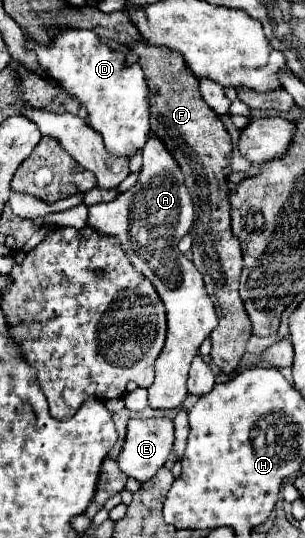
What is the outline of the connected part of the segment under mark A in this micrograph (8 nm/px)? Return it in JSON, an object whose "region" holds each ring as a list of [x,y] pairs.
{"region":[[[153,133],[143,145],[143,165],[137,183],[117,195],[109,203],[97,203],[89,207],[89,225],[107,235],[115,235],[135,271],[151,279],[159,299],[167,313],[167,339],[165,347],[155,361],[155,381],[147,389],[149,405],[153,409],[175,409],[187,397],[187,373],[189,365],[205,337],[217,325],[215,305],[205,291],[203,277],[197,267],[177,249],[181,237],[185,237],[193,225],[193,203],[187,195],[183,171],[177,167],[173,155],[167,151],[165,143]]]}

